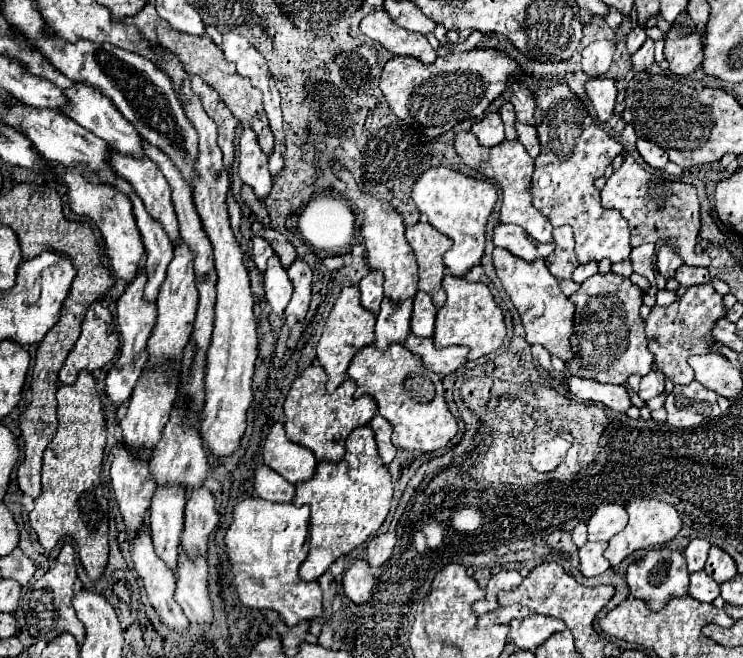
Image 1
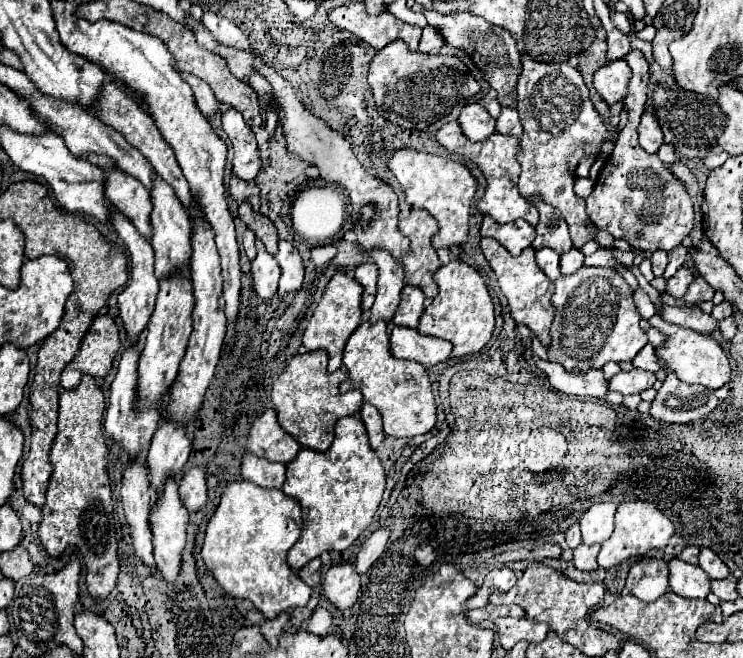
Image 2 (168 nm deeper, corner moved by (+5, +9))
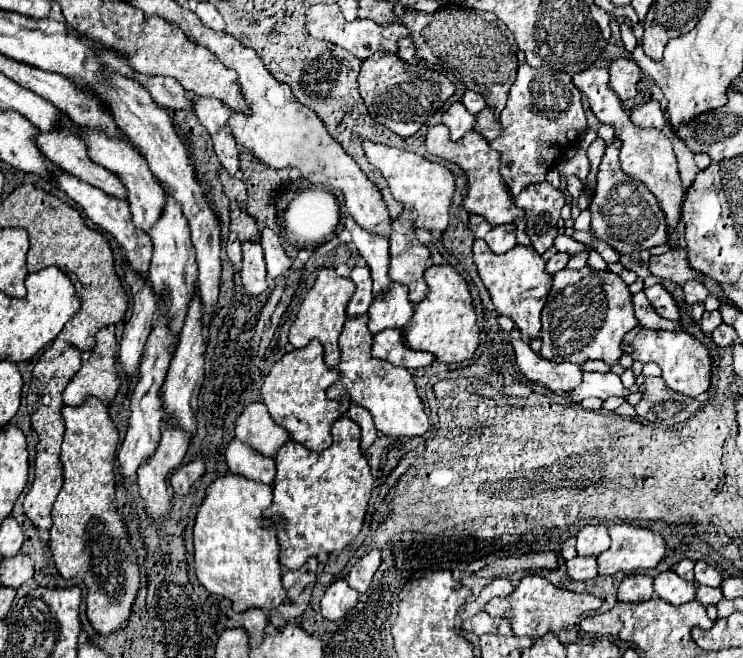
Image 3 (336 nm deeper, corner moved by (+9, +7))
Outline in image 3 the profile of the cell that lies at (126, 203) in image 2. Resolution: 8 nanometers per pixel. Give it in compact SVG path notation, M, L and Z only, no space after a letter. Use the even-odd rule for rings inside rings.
M70 130L40 132L36 144L50 162L60 166L70 176L76 176L78 180L100 188L114 198L128 200L126 186L122 186L122 180L116 174L110 174L110 170L106 170L104 166L90 162L86 154L86 144L82 142L82 138L78 138L78 134Z

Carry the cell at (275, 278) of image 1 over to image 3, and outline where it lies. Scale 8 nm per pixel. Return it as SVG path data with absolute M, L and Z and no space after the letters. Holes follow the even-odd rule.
M242 242L242 256L244 256L244 268L242 268L242 284L248 294L262 294L268 288L266 282L266 262L262 258L262 246L256 242Z

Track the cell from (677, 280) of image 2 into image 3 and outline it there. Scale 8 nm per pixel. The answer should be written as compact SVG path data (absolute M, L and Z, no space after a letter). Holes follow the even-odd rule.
M662 284L646 288L644 294L660 316L664 316L668 320L678 320L680 318L680 304L676 302L676 298Z

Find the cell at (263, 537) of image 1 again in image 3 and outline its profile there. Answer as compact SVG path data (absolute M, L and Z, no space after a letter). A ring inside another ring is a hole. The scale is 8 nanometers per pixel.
M234 438L226 450L226 464L232 474L218 478L208 488L208 496L196 514L194 570L208 592L232 602L234 612L246 612L252 608L268 612L280 606L286 598L282 568L278 562L280 546L276 530L274 526L264 526L266 518L262 518L262 512L272 502L270 484L276 476L274 458L266 458Z

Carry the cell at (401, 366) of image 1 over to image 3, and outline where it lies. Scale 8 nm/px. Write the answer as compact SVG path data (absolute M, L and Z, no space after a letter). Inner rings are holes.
M368 314L346 320L339 337L340 380L334 388L344 390L354 404L370 410L376 428L386 436L422 436L428 430L428 416L424 414L424 402L418 396L412 374L406 368L392 366L372 356L372 334L368 330Z

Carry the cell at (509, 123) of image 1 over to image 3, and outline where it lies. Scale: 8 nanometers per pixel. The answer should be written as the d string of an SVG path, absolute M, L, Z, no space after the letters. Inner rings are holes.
M466 90L466 92L464 92L462 104L464 104L464 106L468 108L468 112L474 114L474 116L486 108L486 100L484 100L484 96L478 94L478 92L472 92L472 90Z

